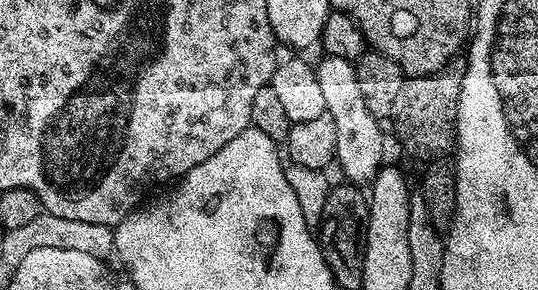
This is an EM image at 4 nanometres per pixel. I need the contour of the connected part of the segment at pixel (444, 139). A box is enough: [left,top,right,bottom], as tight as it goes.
[390,57,467,161]

